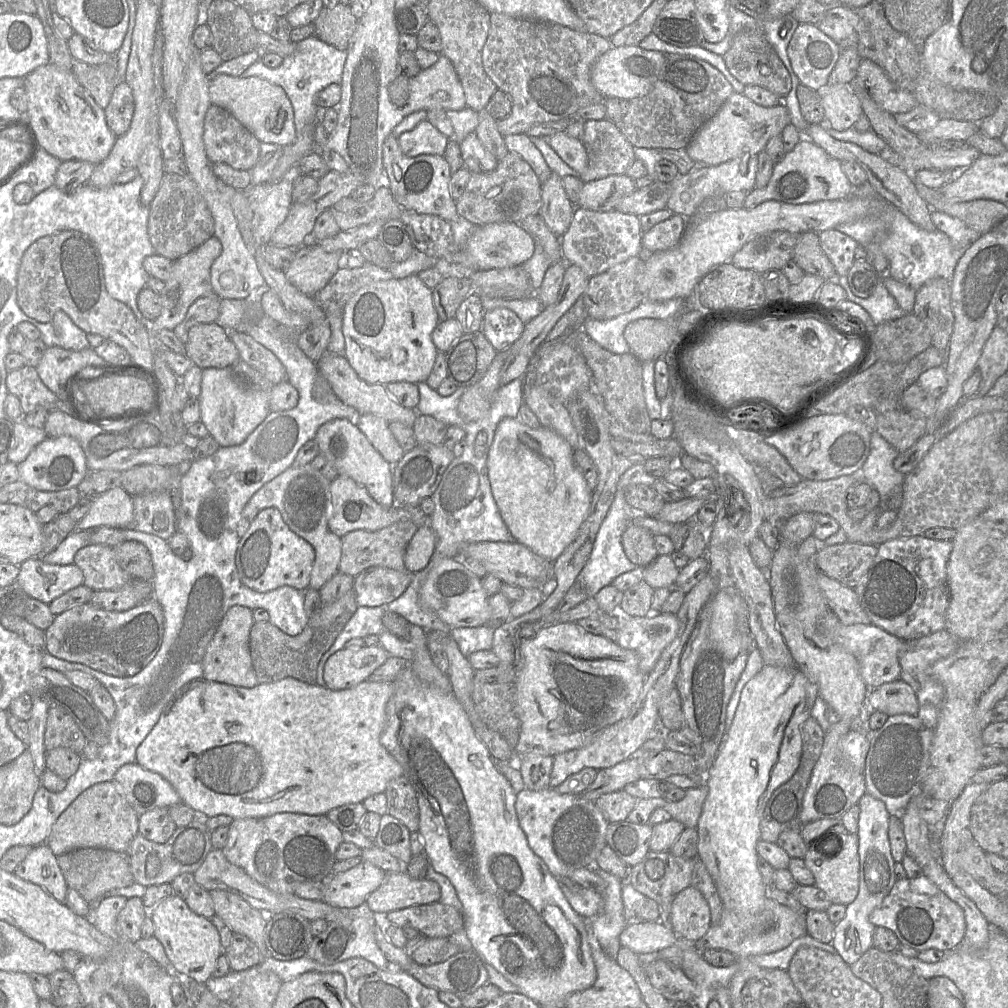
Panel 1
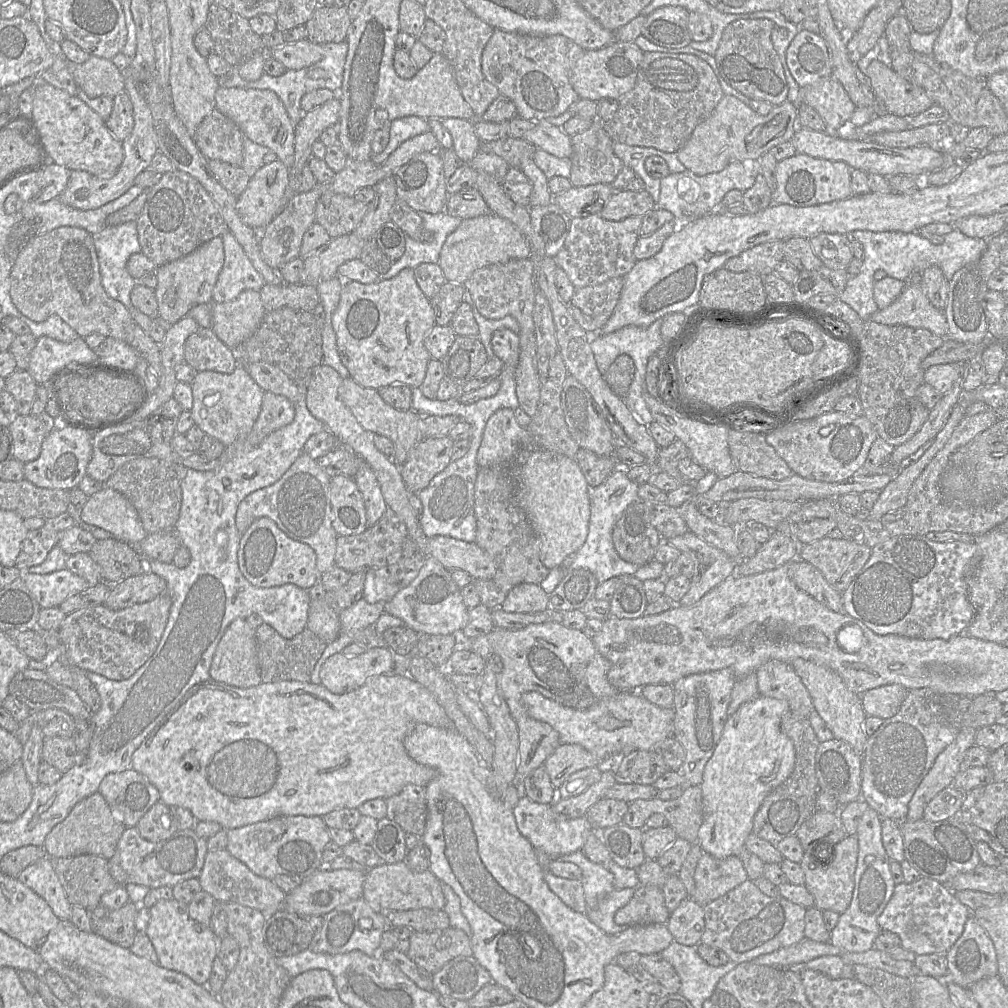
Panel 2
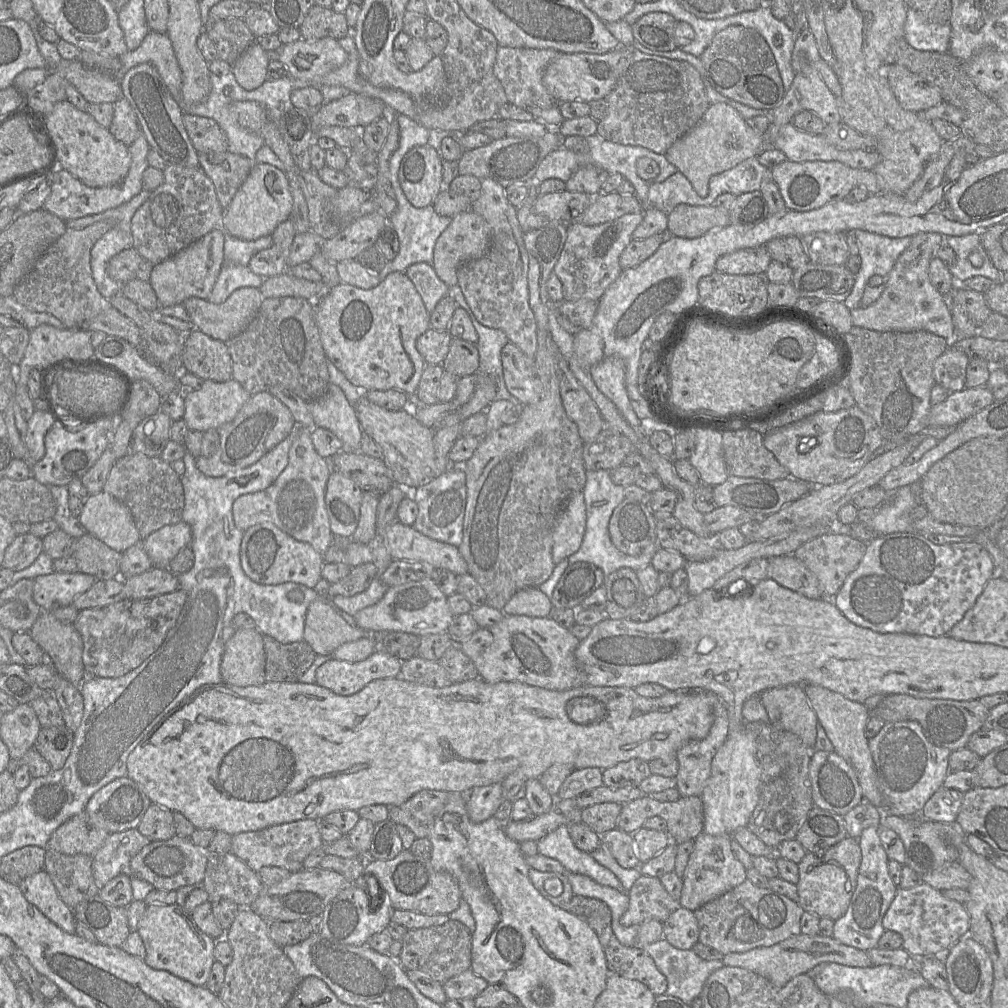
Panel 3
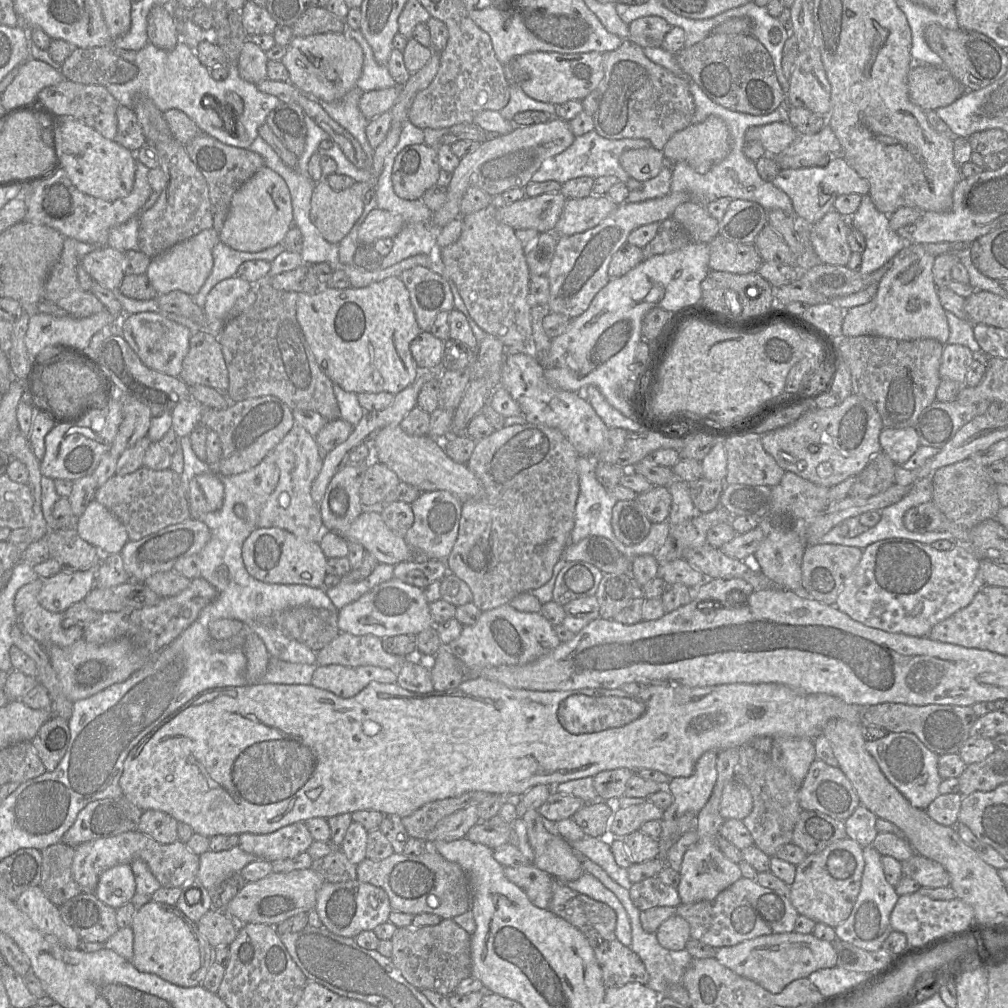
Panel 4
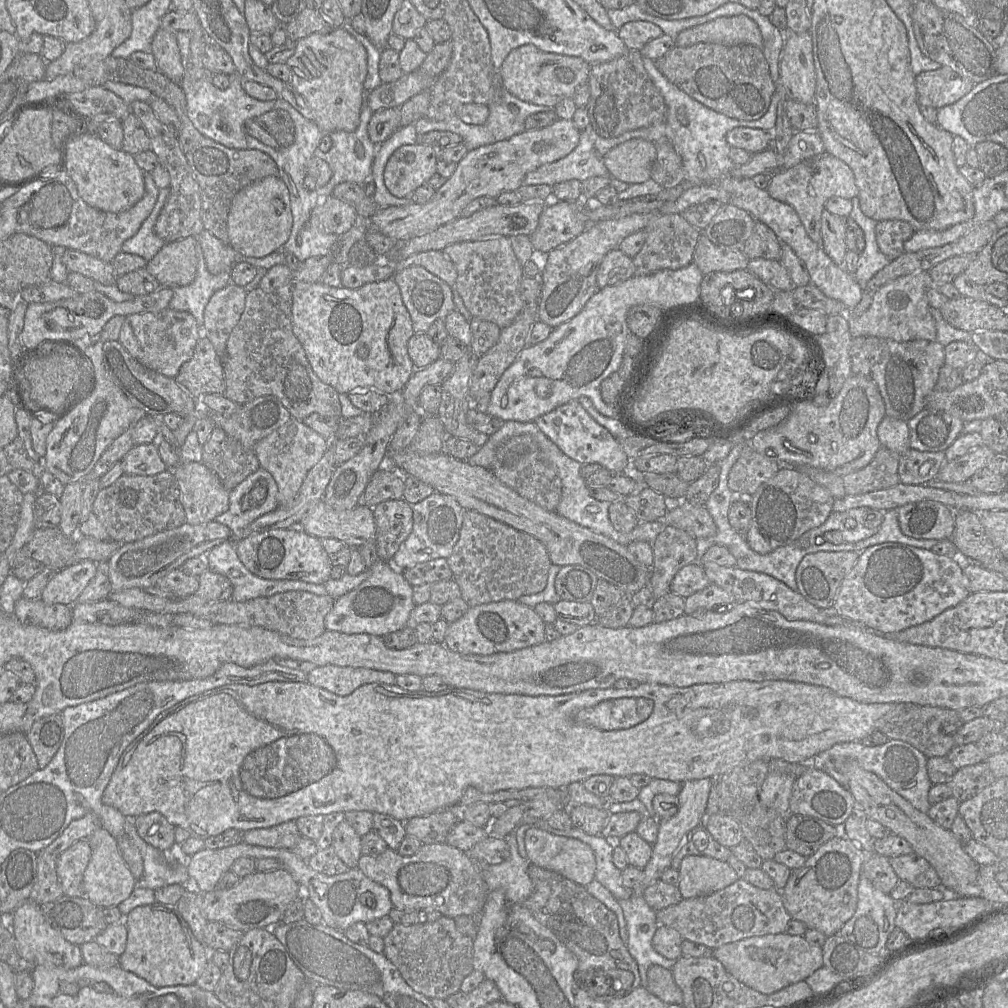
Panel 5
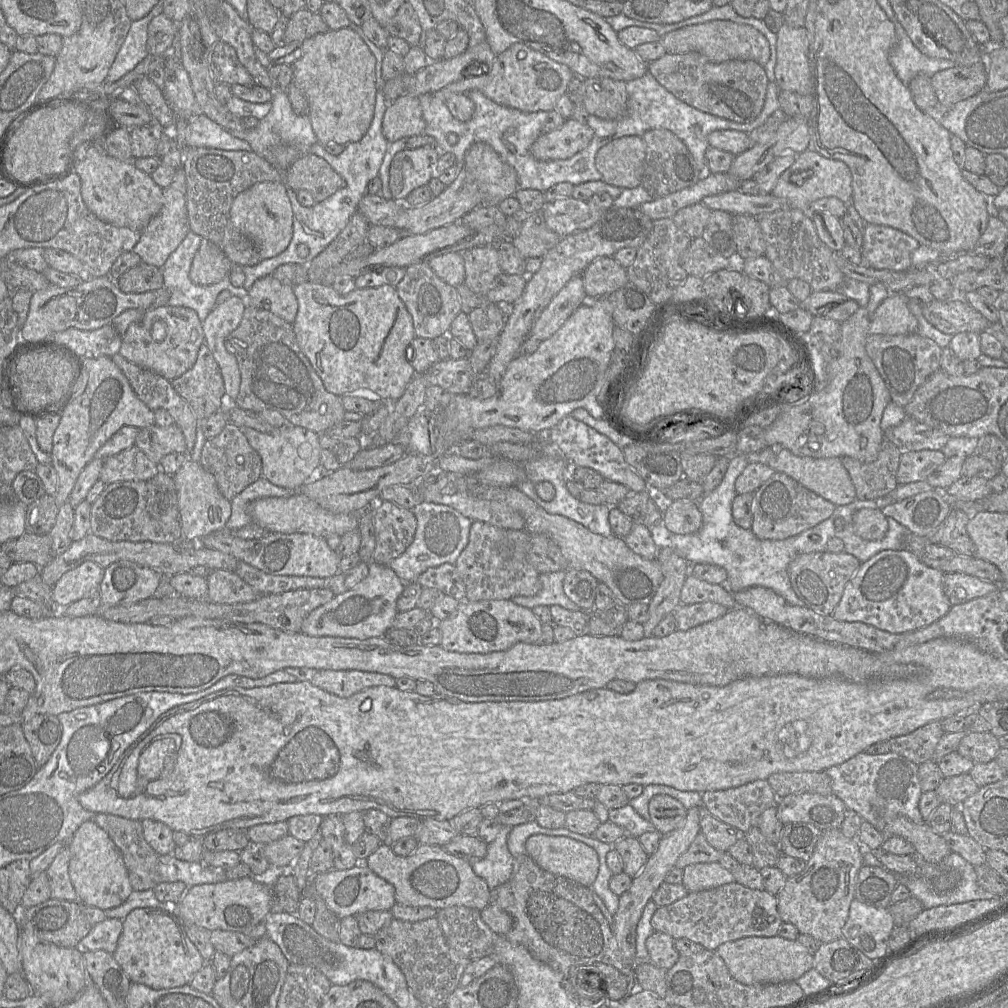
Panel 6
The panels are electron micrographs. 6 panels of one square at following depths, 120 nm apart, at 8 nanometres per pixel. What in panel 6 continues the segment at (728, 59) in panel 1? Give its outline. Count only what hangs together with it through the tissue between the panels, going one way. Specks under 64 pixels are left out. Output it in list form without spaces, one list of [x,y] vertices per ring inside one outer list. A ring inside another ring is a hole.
[[[699,52],[669,54],[648,64],[648,71],[669,92],[703,112],[738,123],[755,120],[761,113],[769,84],[765,68],[753,60],[715,63]]]

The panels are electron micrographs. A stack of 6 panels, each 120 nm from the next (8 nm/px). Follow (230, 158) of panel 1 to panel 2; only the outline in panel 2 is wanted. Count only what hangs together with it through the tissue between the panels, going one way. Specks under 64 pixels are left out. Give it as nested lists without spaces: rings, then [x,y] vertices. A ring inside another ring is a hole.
[[[216,108],[197,127],[194,141],[208,160],[242,166],[244,134],[237,125]]]

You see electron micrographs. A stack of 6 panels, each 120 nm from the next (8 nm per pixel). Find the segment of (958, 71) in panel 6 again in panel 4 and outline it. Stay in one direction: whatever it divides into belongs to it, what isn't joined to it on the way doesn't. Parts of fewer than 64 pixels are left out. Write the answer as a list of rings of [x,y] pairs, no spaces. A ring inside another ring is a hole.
[[[914,65],[907,83],[910,100],[924,111],[948,106],[967,91],[944,66]]]

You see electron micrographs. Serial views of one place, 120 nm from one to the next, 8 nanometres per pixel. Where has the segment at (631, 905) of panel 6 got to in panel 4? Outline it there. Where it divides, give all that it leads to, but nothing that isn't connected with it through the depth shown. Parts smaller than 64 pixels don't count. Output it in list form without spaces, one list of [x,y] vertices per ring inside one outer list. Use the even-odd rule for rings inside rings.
[[[707,751],[696,762],[689,777],[677,777],[665,787],[673,796],[673,803],[666,810],[661,822],[659,838],[661,856],[664,856],[679,838],[678,820],[684,814],[698,814],[708,802],[717,779],[718,752]]]

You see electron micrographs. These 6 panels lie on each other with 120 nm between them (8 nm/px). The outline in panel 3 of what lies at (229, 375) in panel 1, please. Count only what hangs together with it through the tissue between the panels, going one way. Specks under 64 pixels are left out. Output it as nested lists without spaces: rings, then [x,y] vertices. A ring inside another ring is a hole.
[[[234,379],[226,382],[204,380],[199,390],[185,390],[185,412],[182,419],[185,421],[189,430],[206,432],[210,429],[218,429],[222,425],[232,421],[251,396]]]

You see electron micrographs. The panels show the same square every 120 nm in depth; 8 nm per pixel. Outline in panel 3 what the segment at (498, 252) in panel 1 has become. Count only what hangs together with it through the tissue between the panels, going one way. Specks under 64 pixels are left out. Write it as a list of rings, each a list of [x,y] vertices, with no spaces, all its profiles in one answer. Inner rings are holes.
[[[471,209],[454,217],[450,225],[438,237],[433,254],[432,266],[439,277],[449,288],[458,285],[457,269],[467,261],[483,257],[489,251],[492,235],[488,223]]]

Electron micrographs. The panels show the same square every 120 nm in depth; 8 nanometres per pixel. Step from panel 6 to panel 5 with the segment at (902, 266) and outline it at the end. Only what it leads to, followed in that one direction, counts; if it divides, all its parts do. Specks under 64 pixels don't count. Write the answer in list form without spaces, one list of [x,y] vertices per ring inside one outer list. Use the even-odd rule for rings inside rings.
[[[883,220],[875,228],[878,247],[890,261],[905,252],[904,243],[914,232],[913,227],[903,220]]]

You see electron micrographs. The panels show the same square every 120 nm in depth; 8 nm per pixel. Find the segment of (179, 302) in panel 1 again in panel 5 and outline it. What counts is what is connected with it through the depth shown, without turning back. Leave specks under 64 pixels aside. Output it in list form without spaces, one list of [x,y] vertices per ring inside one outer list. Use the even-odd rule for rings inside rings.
[[[189,236],[164,245],[148,262],[146,270],[161,286],[180,287],[195,279],[198,257],[197,236]]]

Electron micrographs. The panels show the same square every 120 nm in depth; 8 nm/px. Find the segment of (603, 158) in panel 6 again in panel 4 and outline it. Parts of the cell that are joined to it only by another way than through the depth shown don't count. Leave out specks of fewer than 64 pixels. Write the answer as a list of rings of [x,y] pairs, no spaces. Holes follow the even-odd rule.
[[[654,147],[631,149],[620,156],[620,164],[627,174],[641,183],[656,177],[665,166],[663,150]]]

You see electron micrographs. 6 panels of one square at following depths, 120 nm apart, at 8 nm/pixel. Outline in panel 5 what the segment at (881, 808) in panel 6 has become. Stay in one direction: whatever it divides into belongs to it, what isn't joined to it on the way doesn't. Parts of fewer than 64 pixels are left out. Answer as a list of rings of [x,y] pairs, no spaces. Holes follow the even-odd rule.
[[[889,739],[880,746],[866,746],[861,741],[838,743],[830,749],[817,754],[811,764],[835,779],[841,786],[848,788],[848,778],[845,775],[845,762],[856,760],[860,766],[880,777],[892,790],[909,801],[916,809],[928,813],[930,803],[928,793],[932,783],[927,773],[928,758],[907,742]]]

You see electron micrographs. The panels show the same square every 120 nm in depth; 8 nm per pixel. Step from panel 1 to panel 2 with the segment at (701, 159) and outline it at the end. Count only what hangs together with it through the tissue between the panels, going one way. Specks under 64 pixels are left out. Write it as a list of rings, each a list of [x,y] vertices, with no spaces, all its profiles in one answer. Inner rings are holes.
[[[724,95],[712,113],[694,129],[687,142],[677,151],[678,159],[687,170],[698,176],[720,172],[733,161],[759,160],[762,155],[773,147],[792,140],[798,129],[798,108],[799,106],[795,106],[786,100],[778,106],[774,106],[767,115],[762,116],[736,97]]]

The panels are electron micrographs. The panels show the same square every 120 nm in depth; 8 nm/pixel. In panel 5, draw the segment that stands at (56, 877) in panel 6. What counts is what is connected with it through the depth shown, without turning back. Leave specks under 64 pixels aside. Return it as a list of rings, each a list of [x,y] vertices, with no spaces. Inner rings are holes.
[[[81,840],[59,856],[56,872],[64,895],[86,897],[83,878],[91,854],[92,850],[88,841]]]

